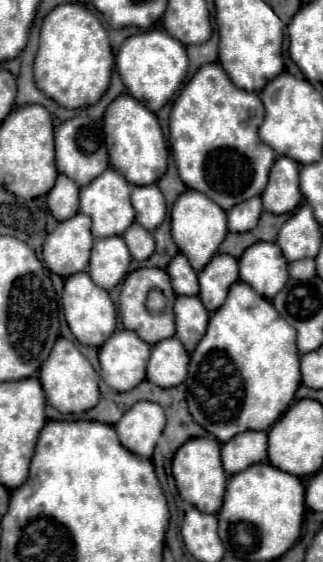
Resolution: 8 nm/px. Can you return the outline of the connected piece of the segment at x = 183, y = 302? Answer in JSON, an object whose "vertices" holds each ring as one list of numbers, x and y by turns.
{"vertices":[[176,297,176,337,182,341,186,351,194,351,208,327,208,311,202,307,198,297]]}

